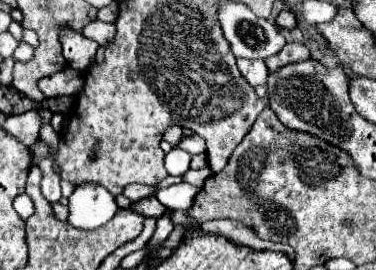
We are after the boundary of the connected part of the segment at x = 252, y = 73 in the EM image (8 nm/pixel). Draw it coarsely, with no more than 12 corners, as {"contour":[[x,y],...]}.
{"contour":[[238,59],[238,69],[252,85],[266,85],[264,61]]}

